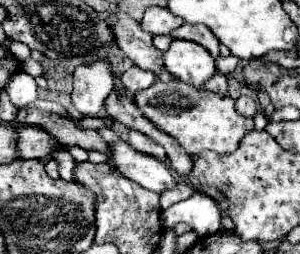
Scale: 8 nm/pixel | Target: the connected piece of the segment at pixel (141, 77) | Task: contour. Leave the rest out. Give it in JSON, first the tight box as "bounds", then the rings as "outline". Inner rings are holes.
{"bounds":[121,66,157,94],"outline":[[[137,66],[129,68],[129,70],[121,76],[121,84],[123,84],[129,92],[133,92],[133,94],[139,92],[139,90],[149,88],[155,80],[157,80],[157,76],[155,76],[153,72],[141,70],[141,68],[137,68]]]}

